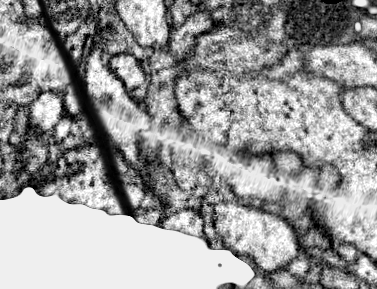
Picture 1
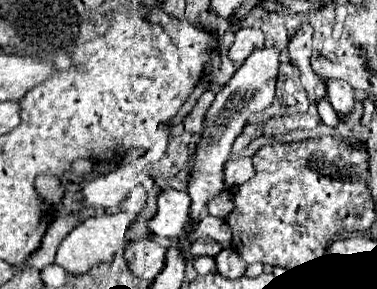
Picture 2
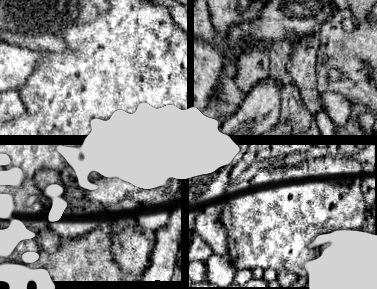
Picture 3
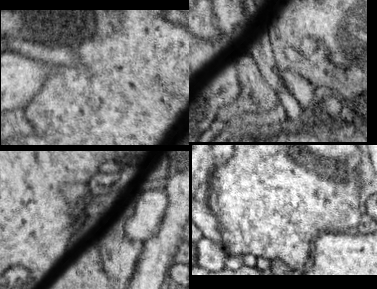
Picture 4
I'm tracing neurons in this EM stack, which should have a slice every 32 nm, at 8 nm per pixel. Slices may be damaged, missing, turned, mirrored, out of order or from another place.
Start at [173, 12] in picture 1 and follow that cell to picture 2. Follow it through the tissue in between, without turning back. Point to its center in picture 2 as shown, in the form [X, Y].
[175, 4]

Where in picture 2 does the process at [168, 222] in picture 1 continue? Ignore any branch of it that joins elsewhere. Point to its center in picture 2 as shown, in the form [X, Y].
[173, 206]

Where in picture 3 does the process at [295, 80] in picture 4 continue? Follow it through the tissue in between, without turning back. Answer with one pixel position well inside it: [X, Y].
[338, 108]

